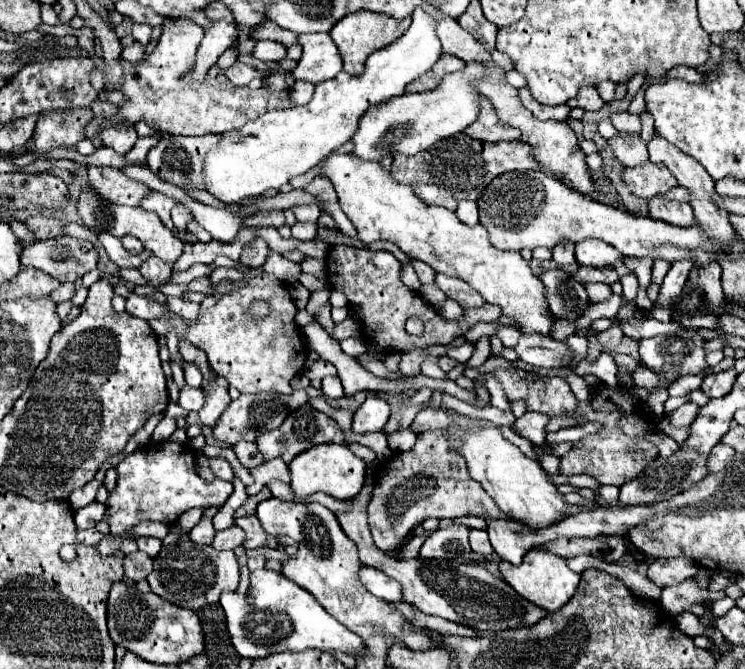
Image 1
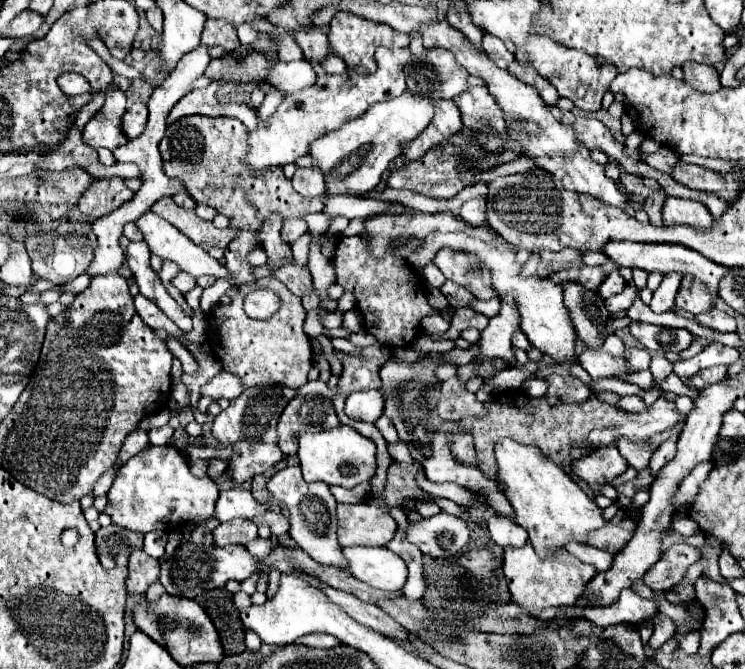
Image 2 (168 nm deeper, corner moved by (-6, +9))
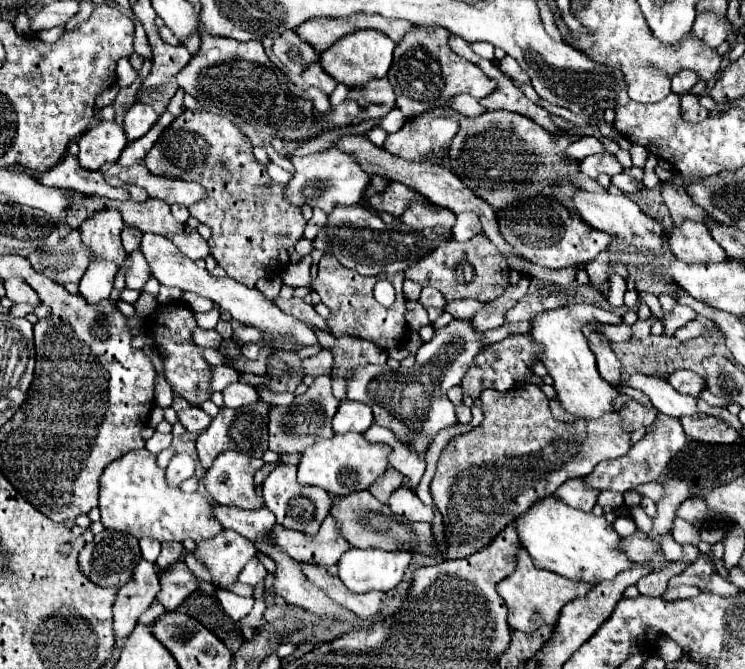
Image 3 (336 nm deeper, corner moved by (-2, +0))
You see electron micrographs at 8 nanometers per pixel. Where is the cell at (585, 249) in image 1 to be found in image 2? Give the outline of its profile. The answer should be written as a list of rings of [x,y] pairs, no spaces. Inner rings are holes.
[[[608,242],[602,248],[602,254],[606,254],[608,260],[612,260],[616,266],[628,266],[628,268],[642,268],[646,272],[682,272],[682,274],[692,274],[698,282],[706,284],[710,292],[718,292],[718,284],[722,276],[728,272],[726,266],[714,264],[712,260],[704,258],[702,254],[696,254],[694,250],[686,246],[676,246],[676,244],[642,244],[642,242]]]

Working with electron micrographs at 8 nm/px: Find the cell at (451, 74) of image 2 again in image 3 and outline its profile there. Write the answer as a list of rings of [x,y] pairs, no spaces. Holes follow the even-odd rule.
[[[414,27],[404,35],[404,41],[396,45],[394,61],[388,71],[388,81],[392,83],[396,93],[396,107],[406,117],[416,117],[432,107],[446,105],[448,99],[452,99],[458,93],[470,93],[472,97],[482,99],[496,89],[494,79],[488,79],[478,65],[458,57],[448,47],[448,37],[450,33],[446,29],[426,31]]]

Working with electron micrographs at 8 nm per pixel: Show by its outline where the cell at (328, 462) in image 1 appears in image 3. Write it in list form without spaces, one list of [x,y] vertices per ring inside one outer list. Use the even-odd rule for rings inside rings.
[[[344,433],[334,435],[332,439],[318,439],[302,455],[298,465],[298,483],[322,487],[330,495],[350,495],[364,491],[388,469],[390,451],[392,449],[388,445],[370,443],[360,433]]]

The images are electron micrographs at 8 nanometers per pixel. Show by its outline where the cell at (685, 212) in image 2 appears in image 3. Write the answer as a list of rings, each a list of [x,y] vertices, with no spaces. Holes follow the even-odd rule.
[[[686,221],[678,227],[674,227],[674,231],[668,235],[668,245],[670,245],[670,251],[684,263],[720,263],[720,261],[728,259],[726,251],[712,239],[708,227],[702,223],[696,223],[696,221]]]

